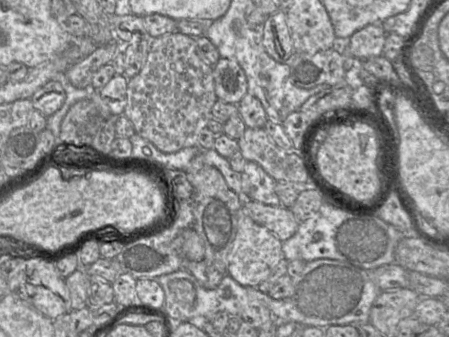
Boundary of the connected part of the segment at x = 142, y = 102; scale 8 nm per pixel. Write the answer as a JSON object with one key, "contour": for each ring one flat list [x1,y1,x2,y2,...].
{"contour":[[176,30,172,33,152,39,150,50,149,50,148,57,147,57,144,67,137,75,129,79,128,89,127,89,127,105,124,109,123,114,131,121,136,131,136,134,150,141,160,151,165,152,165,153,174,153,184,148,198,146,199,134,205,128,209,129,214,134,224,134,223,130,224,130,224,124,226,123,226,121,231,121,233,124,243,124,243,122,245,122,244,121,244,106,241,105,241,102,243,100,244,98,239,103,224,103,223,101,218,99,215,93,215,88,214,88,213,66,208,64,199,55,198,50,197,50,196,38,187,36]]}

